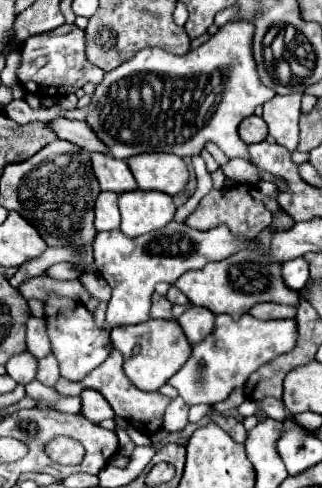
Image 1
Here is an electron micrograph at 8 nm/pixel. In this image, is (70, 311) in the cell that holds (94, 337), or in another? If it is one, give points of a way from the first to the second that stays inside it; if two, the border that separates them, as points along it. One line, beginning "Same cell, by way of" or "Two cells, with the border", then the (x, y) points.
Same cell, by way of (89, 336)

